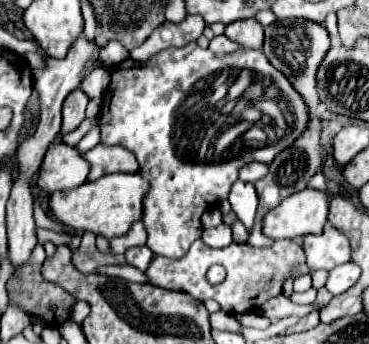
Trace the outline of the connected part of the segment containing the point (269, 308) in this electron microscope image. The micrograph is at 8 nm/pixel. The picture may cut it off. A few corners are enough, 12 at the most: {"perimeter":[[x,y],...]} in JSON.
{"perimeter":[[284,295],[272,297],[260,309],[268,319],[306,315],[310,307],[294,305]]}

